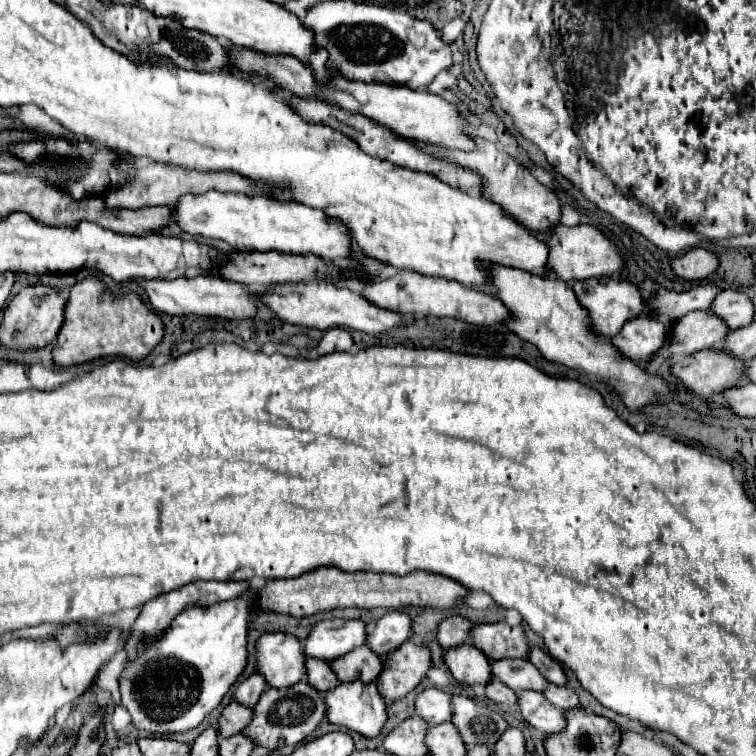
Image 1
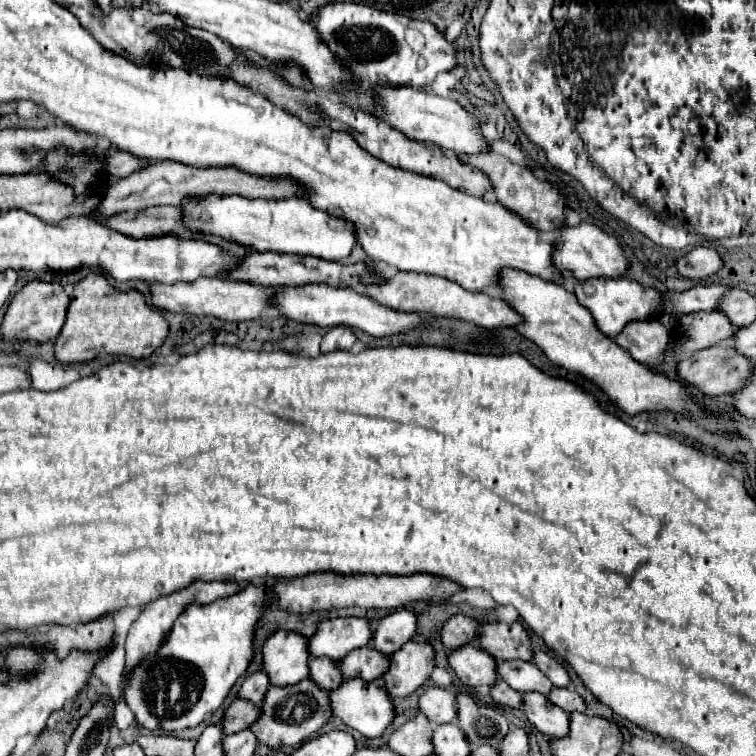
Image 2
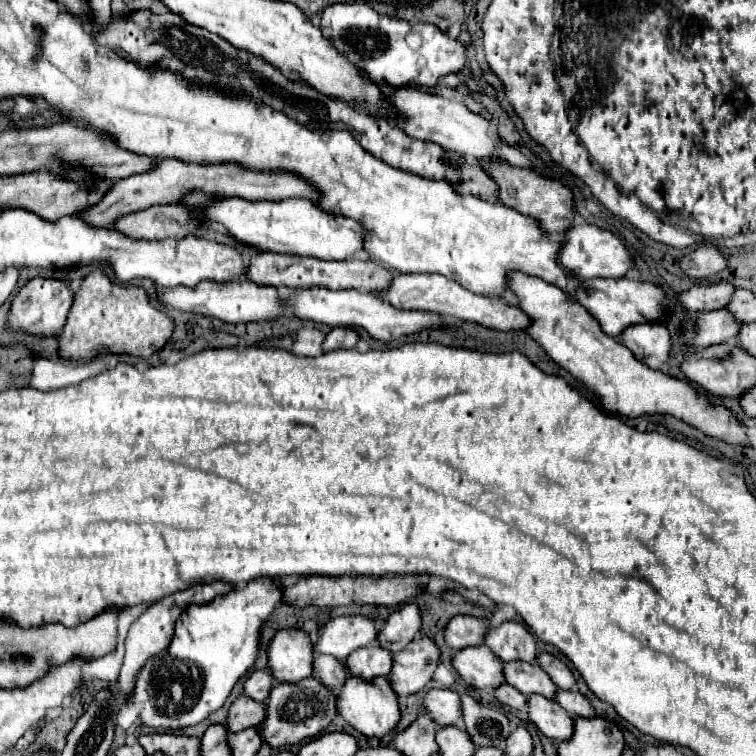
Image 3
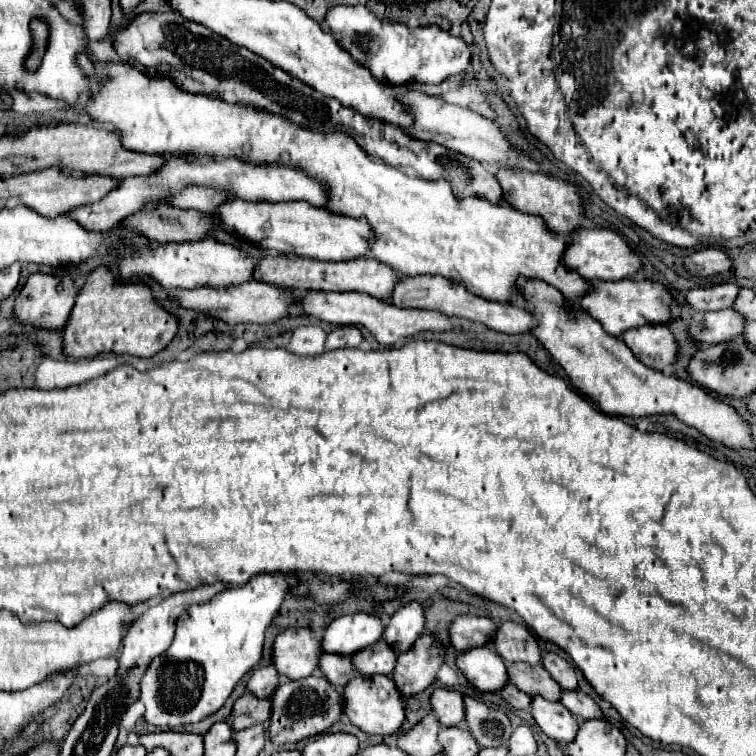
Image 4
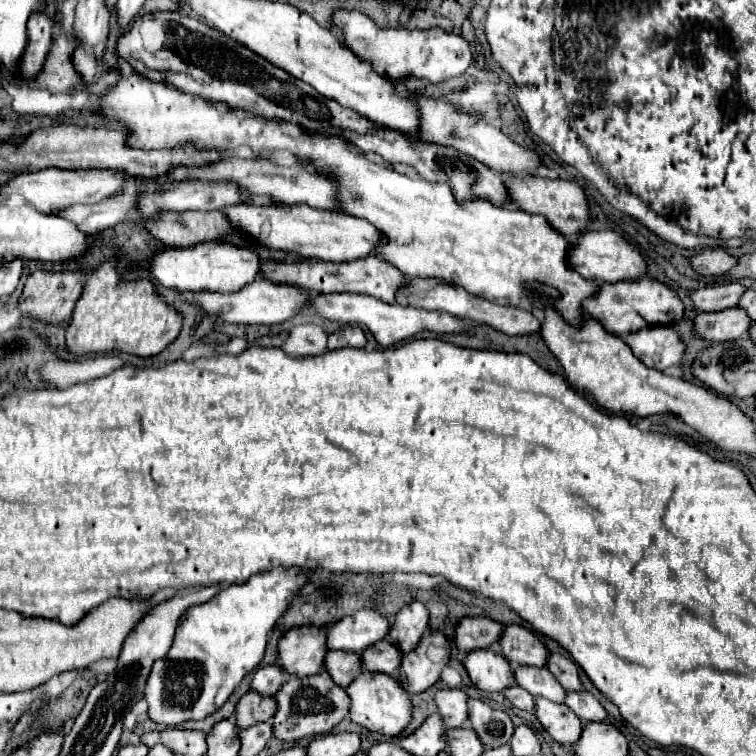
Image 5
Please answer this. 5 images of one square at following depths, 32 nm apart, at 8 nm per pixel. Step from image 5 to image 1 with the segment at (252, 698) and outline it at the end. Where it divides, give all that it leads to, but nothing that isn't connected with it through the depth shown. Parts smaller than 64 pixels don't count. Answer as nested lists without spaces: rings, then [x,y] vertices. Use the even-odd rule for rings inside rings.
[[[230,702],[218,718],[218,734],[222,738],[234,736],[242,732],[250,724],[250,720],[252,720],[252,708],[240,706],[238,702]]]

